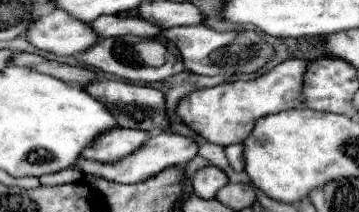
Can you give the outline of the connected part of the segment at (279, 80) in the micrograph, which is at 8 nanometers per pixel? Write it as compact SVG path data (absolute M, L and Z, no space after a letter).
M292 58L254 80L224 82L214 88L196 90L180 102L178 114L188 126L192 126L200 136L204 136L214 144L220 144L220 146L240 144L244 138L248 138L248 132L254 130L254 124L258 118L302 106L304 102L302 82L304 82L304 72L308 64L310 62L306 60Z

